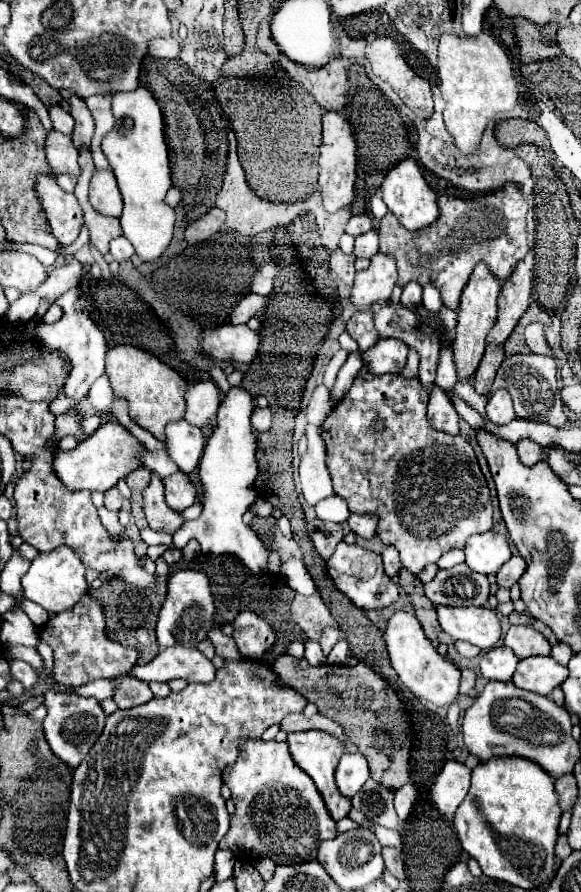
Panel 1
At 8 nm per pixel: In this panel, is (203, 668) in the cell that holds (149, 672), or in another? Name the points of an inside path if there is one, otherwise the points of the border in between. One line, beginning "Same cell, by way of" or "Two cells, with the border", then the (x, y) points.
Same cell, by way of (176, 670)

